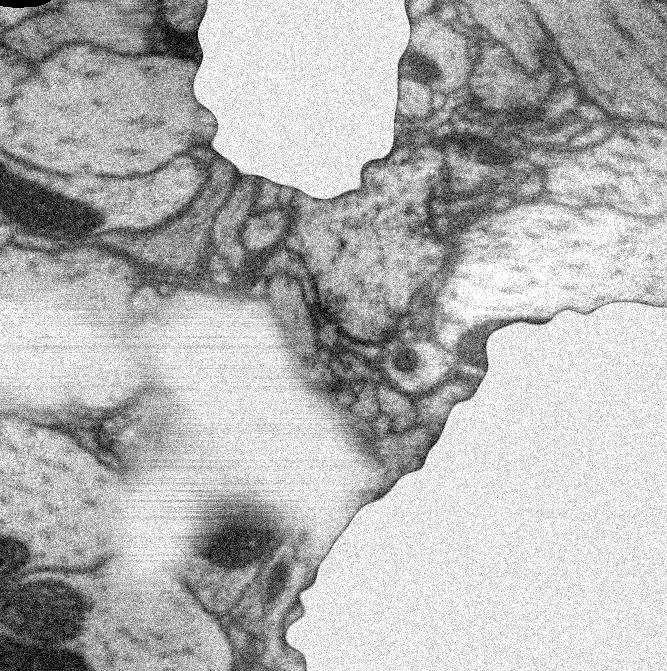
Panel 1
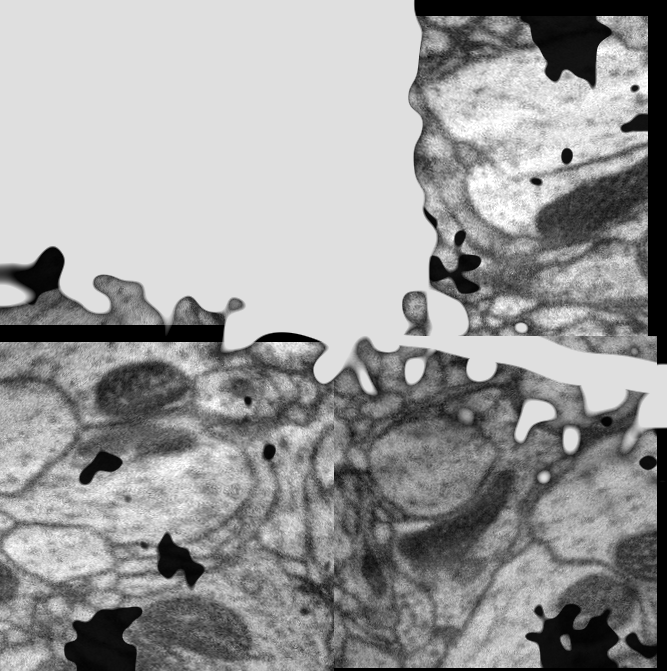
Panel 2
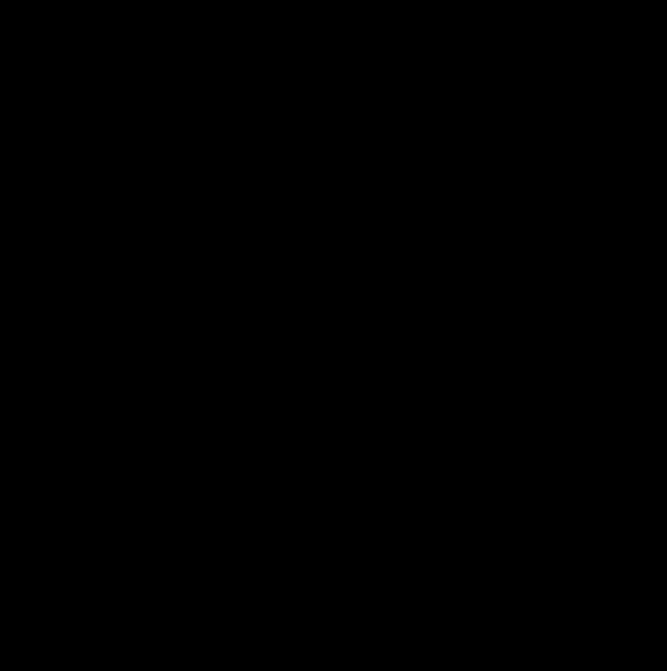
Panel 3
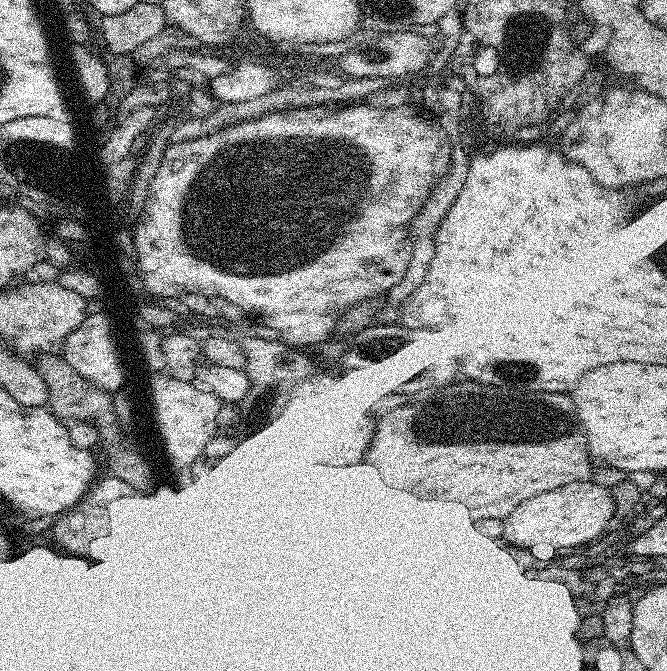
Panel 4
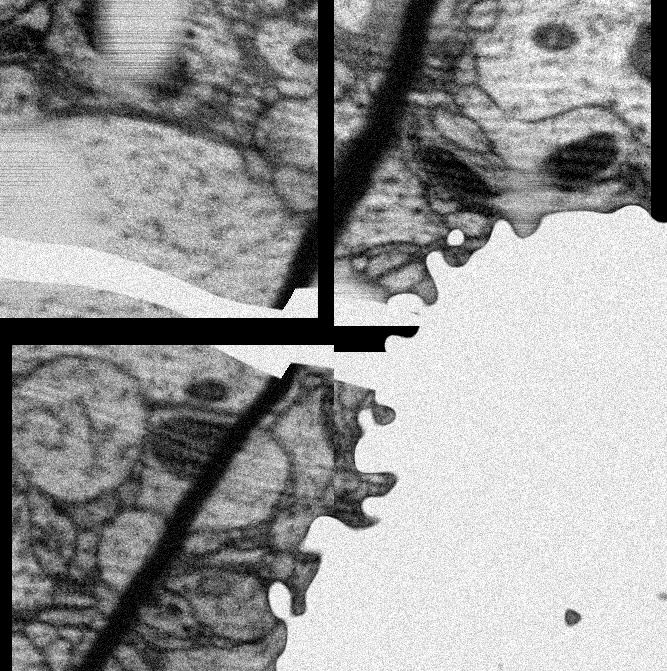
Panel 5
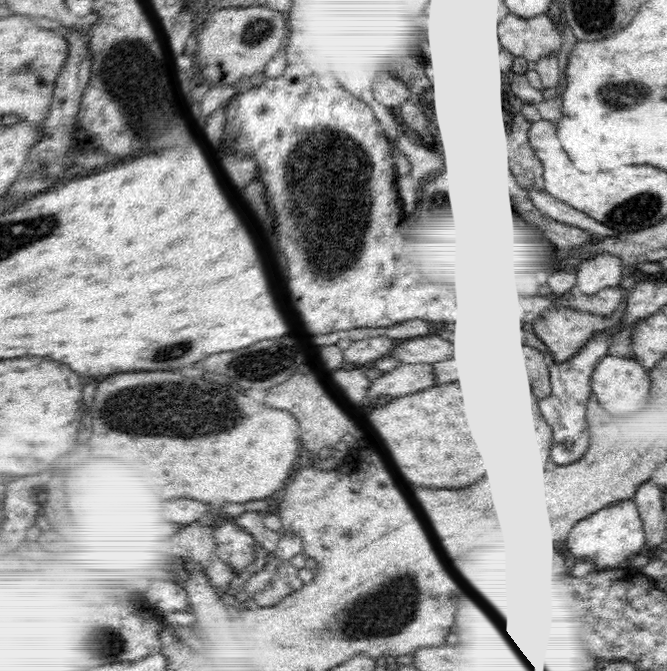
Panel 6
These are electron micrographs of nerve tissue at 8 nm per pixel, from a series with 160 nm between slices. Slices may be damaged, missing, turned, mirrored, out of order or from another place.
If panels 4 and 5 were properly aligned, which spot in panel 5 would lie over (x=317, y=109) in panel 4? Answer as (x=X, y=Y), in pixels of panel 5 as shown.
(x=345, y=119)

